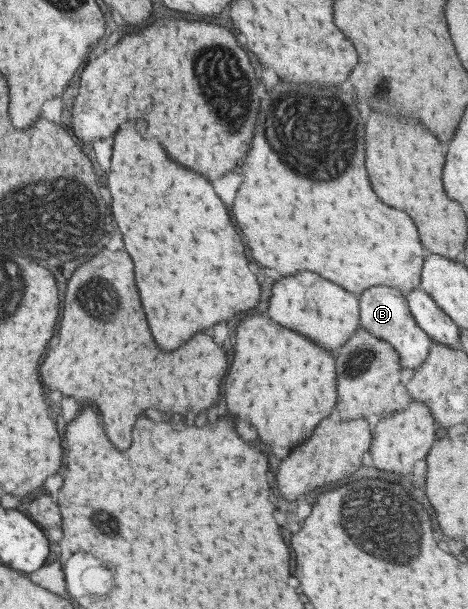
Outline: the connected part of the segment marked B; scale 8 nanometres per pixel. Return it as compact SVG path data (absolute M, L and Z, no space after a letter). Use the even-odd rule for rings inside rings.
M375 285L362 293L359 298L359 323L372 336L389 343L395 353L399 355L399 362L403 369L418 369L425 359L433 341L424 333L411 314L407 296L399 289L387 285Z

